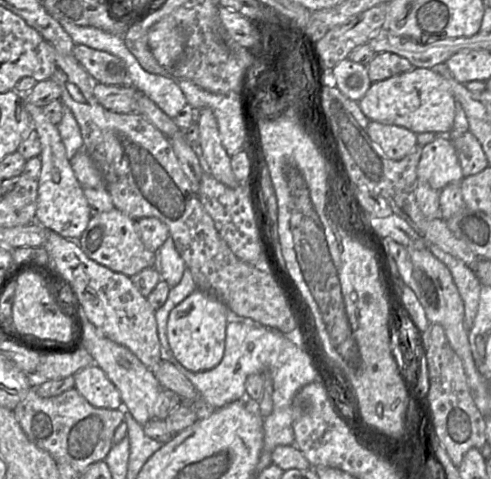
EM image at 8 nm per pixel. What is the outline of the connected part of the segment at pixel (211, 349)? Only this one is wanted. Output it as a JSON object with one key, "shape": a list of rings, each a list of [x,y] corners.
{"shape":[[[197,288],[168,316],[167,338],[173,357],[192,372],[208,371],[217,366],[223,358],[226,326],[231,315],[223,302]]]}

